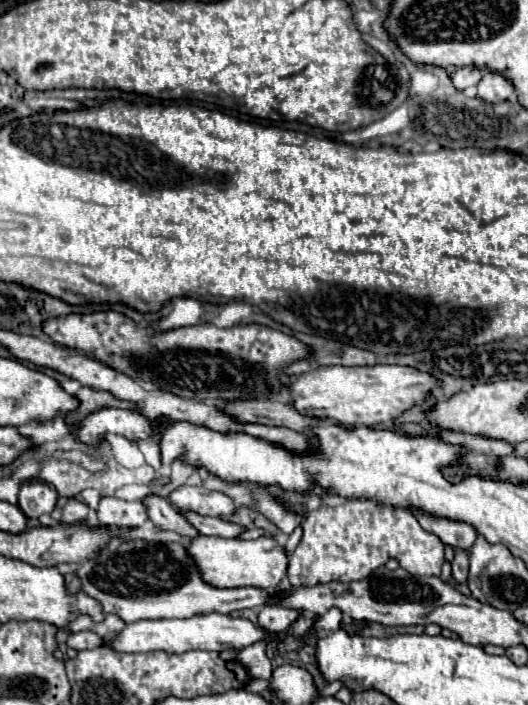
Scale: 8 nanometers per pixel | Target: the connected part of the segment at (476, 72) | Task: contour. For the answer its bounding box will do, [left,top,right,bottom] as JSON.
[452,67,482,89]

